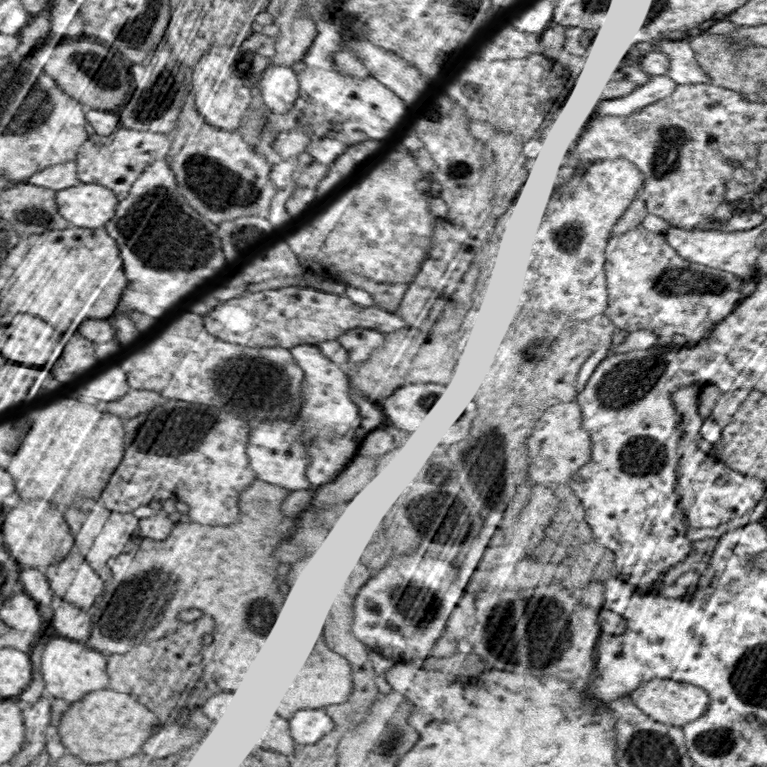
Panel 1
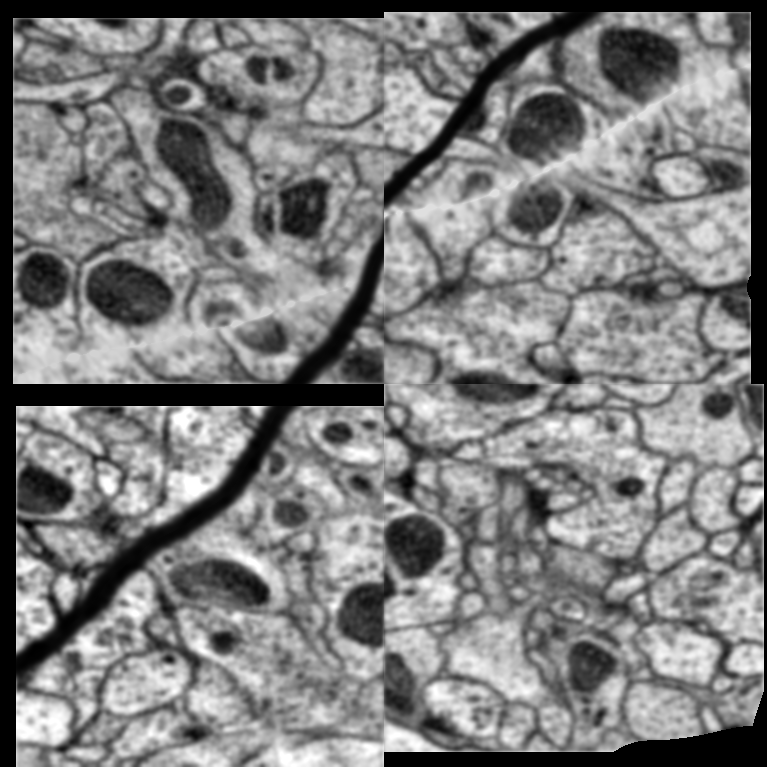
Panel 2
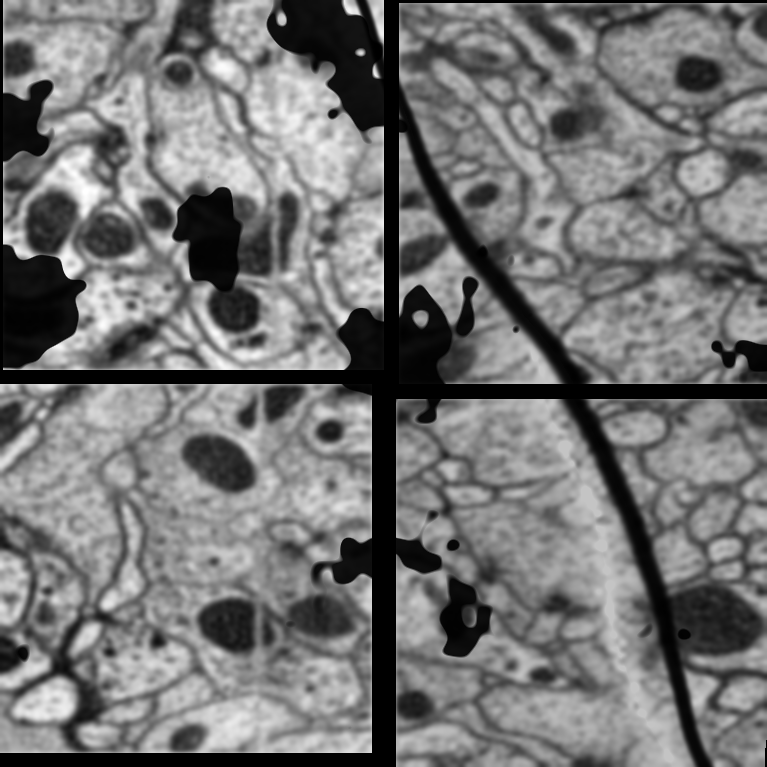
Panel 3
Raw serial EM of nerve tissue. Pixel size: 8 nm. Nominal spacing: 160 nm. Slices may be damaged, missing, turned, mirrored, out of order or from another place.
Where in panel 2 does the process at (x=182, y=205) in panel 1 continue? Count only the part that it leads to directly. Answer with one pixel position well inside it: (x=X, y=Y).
(x=600, y=247)

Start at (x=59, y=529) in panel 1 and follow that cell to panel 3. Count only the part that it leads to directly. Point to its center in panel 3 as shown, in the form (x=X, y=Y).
(x=716, y=517)

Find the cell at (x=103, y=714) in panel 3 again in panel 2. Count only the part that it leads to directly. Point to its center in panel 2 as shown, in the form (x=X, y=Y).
(x=173, y=727)

